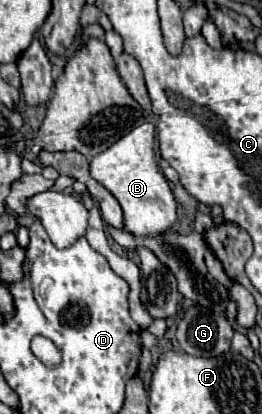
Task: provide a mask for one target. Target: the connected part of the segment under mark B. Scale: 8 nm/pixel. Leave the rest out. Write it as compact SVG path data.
M143 123L91 159L91 177L115 195L125 213L125 229L135 237L157 235L177 221L177 203L157 165L153 131L151 123Z

